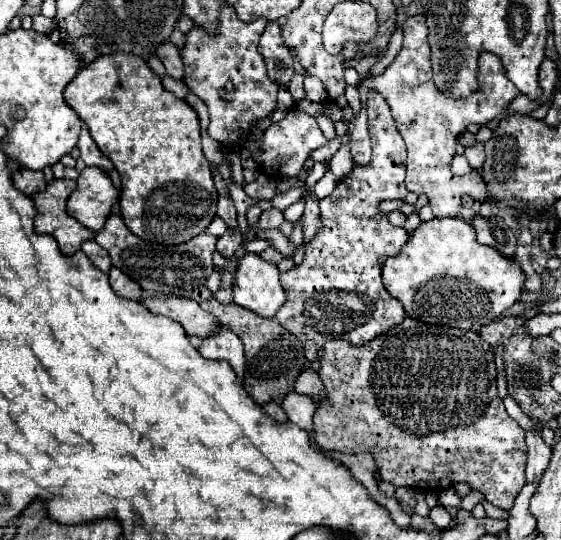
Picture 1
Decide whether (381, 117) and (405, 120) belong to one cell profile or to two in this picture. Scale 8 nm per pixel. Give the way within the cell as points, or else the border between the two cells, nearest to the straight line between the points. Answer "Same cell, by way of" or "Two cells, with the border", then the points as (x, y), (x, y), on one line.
Two cells, with the border (373, 91), (381, 93), (382, 97), (387, 101), (392, 117), (396, 122), (396, 129), (398, 129), (402, 139), (404, 139), (406, 148)

